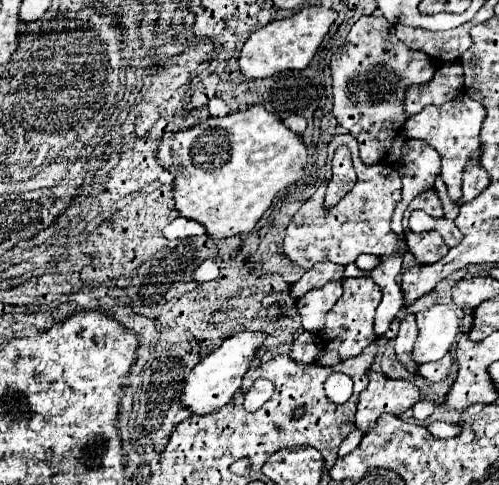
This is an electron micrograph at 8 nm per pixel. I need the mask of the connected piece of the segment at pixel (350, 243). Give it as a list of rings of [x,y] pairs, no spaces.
[[[351,134],[335,136],[329,142],[329,154],[339,146],[347,146],[353,154],[353,166],[357,172],[355,188],[329,212],[323,210],[323,196],[313,194],[299,212],[291,218],[285,234],[285,254],[291,262],[309,270],[317,262],[335,262],[335,264],[351,264],[359,254],[373,256],[391,256],[399,250],[399,240],[393,234],[389,222],[395,202],[401,196],[401,178],[395,168],[385,164],[375,164],[373,168],[365,168],[357,154],[357,140]]]

